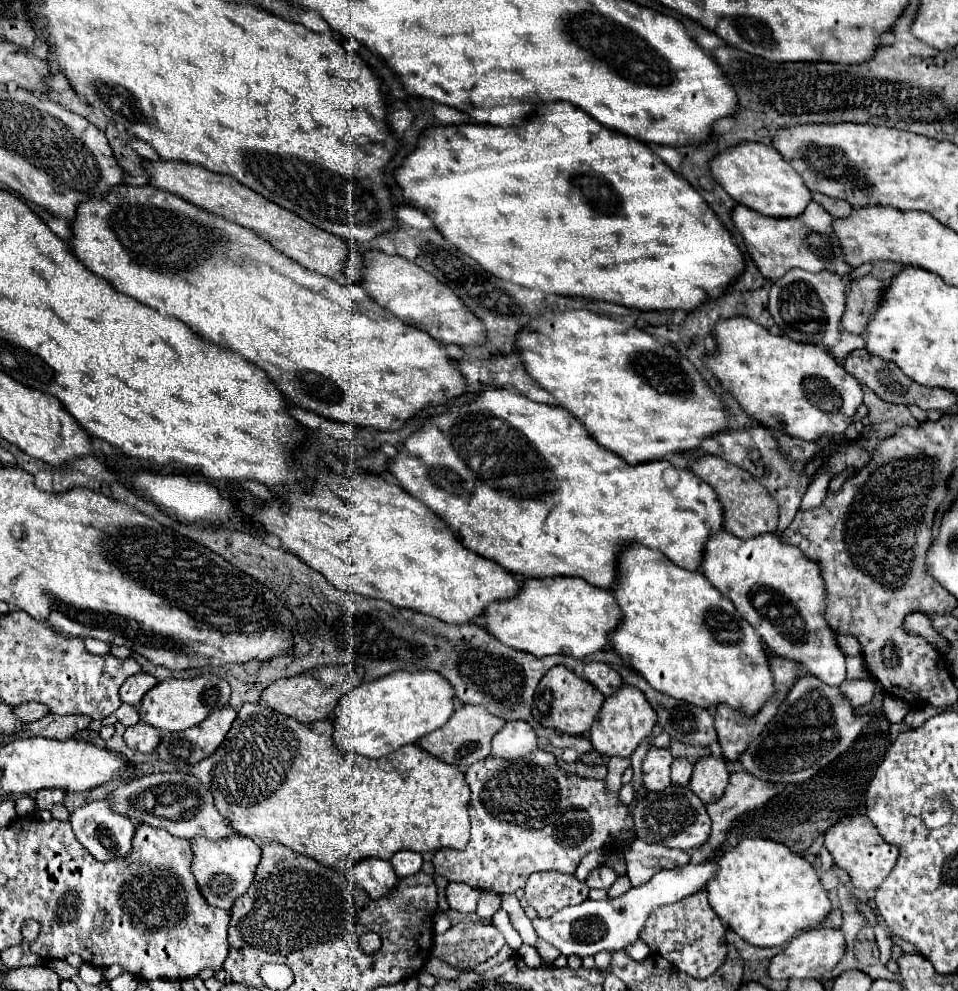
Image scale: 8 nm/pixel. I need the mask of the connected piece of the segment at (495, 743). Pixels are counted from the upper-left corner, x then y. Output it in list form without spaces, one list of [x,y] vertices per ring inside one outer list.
[[[524,720],[506,722],[500,732],[492,738],[492,756],[496,758],[522,758],[538,748],[538,736],[532,726]]]

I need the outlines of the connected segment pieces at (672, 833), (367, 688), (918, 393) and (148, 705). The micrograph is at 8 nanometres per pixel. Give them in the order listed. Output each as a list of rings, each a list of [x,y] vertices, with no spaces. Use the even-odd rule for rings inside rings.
[[[668,786],[662,792],[648,792],[634,808],[634,830],[636,838],[648,844],[662,844],[678,850],[692,850],[702,846],[710,836],[710,817],[706,806],[692,794],[690,788]]]
[[[432,670],[392,672],[384,678],[362,682],[348,692],[334,710],[334,746],[366,758],[382,758],[404,744],[414,744],[424,734],[440,728],[454,712],[454,690]]]
[[[854,350],[844,360],[844,368],[888,404],[920,404],[922,398],[932,400],[936,394],[932,388],[918,386],[914,380],[906,378],[894,364],[866,350]]]
[[[204,674],[192,680],[176,680],[176,678],[168,678],[164,682],[158,682],[140,702],[140,720],[144,724],[150,724],[158,730],[168,730],[168,732],[176,732],[176,730],[186,730],[190,726],[200,724],[210,712],[226,706],[230,700],[230,684],[218,676],[212,674]]]

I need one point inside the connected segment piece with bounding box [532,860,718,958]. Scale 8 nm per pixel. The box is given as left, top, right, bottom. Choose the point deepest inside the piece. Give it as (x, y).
(586, 929)

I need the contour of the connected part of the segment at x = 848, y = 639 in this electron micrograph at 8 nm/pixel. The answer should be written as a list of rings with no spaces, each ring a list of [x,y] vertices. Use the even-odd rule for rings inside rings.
[[[840,634],[840,636],[838,636],[838,646],[840,646],[840,650],[842,650],[846,656],[858,656],[858,652],[860,652],[858,640],[856,640],[854,636]]]

